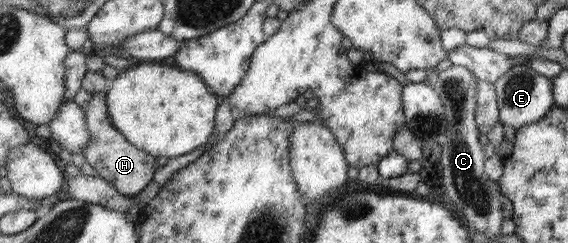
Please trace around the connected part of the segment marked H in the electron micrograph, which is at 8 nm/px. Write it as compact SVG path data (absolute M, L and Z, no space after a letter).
M97 91L93 93L87 102L86 121L92 130L90 144L84 148L85 161L96 169L96 173L110 181L119 192L134 199L135 195L143 193L148 184L154 183L155 174L158 172L158 156L136 147L126 136L112 124L112 118L108 114L107 92Z

